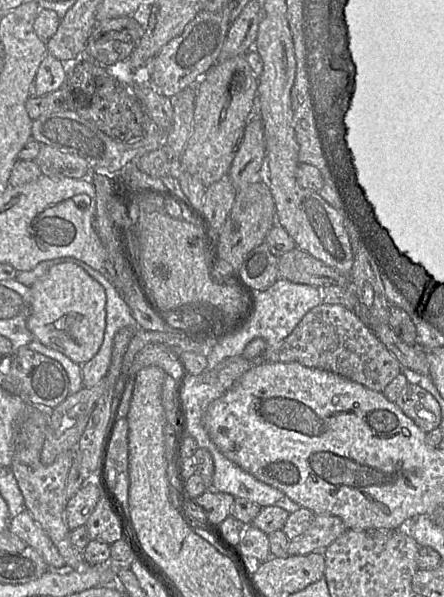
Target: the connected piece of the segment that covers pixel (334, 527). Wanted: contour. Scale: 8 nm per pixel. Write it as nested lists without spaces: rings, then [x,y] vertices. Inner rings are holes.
[[[315,515],[309,528],[299,537],[289,541],[289,552],[292,555],[323,552],[345,531],[346,527],[341,518]]]

